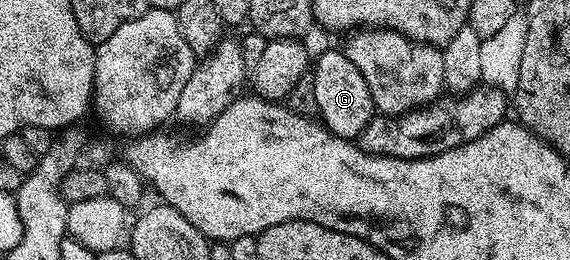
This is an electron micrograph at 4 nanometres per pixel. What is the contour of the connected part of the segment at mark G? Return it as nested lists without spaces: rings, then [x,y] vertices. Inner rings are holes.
[[[341,49],[326,50],[317,55],[312,66],[314,83],[316,84],[316,104],[318,105],[318,118],[323,126],[335,138],[357,140],[360,132],[368,128],[368,124],[376,116],[372,104],[372,92],[368,92],[368,84],[364,76],[360,76],[360,68],[348,60],[348,56]]]

